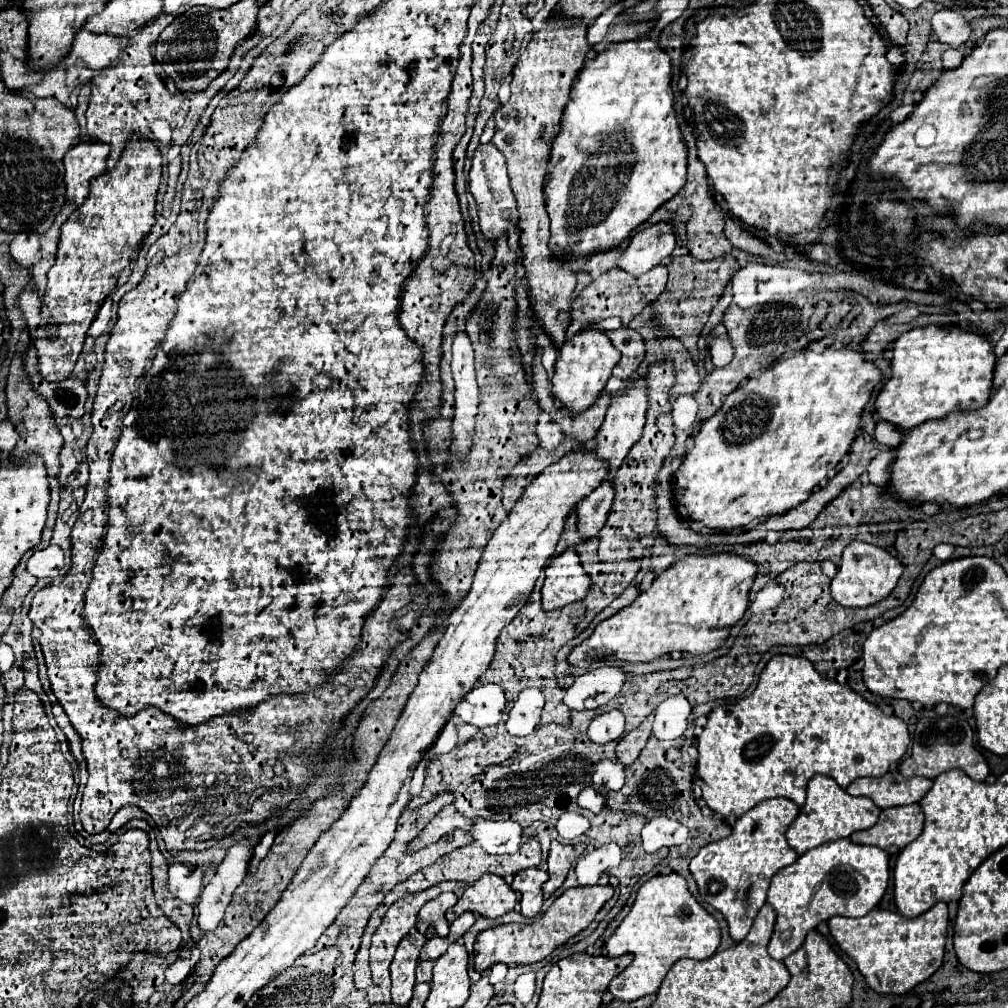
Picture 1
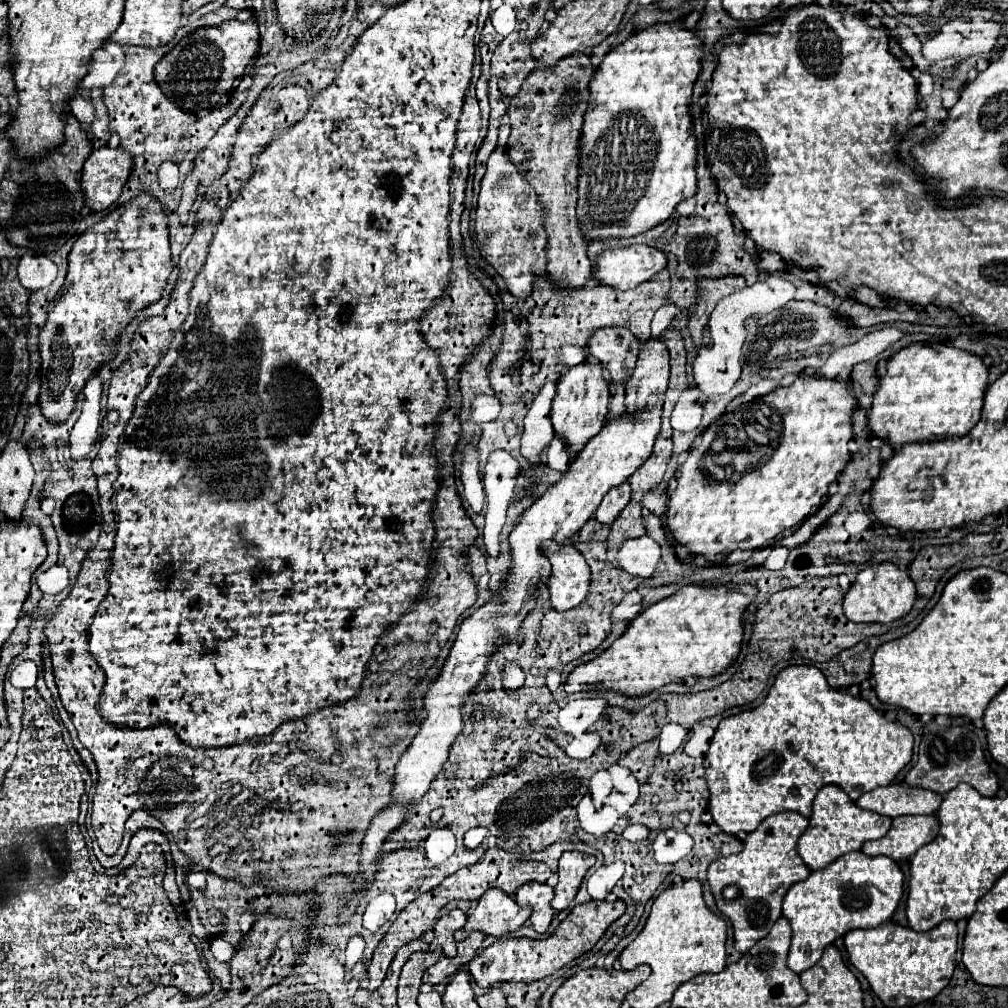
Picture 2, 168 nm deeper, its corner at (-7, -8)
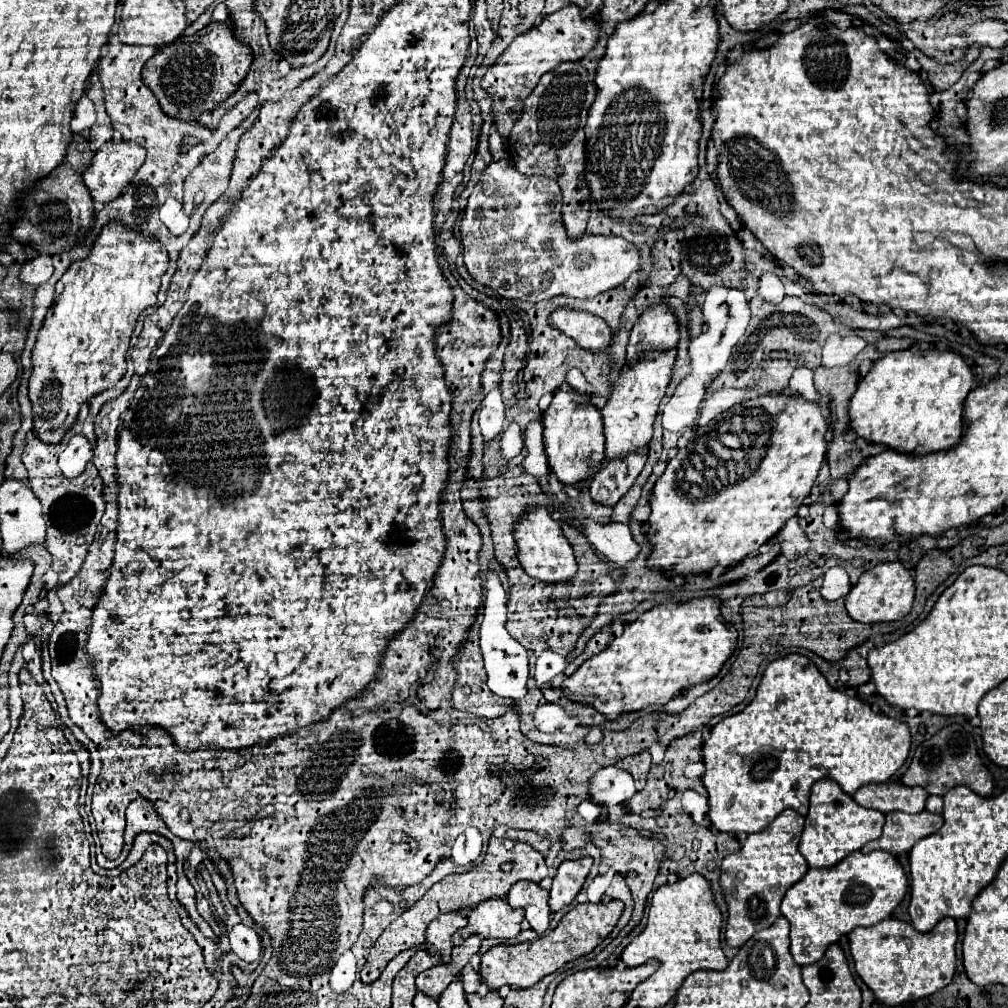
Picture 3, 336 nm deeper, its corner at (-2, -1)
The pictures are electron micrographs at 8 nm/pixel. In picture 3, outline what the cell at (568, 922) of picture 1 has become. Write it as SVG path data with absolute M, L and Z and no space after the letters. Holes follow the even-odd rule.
M612 900L608 904L602 904L602 902L600 904L590 904L590 902L578 904L560 920L560 924L552 932L546 932L536 942L490 948L482 956L480 976L488 984L490 990L498 990L502 986L532 988L544 976L560 970L566 962L590 954L614 930L618 918L622 916L622 910L624 910L624 904L620 900Z

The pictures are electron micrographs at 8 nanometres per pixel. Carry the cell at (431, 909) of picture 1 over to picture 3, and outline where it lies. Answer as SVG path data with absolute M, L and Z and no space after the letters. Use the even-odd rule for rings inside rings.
M450 912L450 914L442 914L438 916L438 920L432 920L428 930L426 930L426 944L432 952L440 954L442 962L448 964L450 962L450 952L454 948L452 944L452 934L460 928L464 928L468 924L466 916L462 916L460 912Z

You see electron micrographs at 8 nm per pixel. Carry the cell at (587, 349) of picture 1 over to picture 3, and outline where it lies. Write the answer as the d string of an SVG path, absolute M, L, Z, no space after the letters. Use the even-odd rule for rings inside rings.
M570 388L568 392L556 392L550 408L542 416L542 426L544 426L544 450L546 450L546 456L548 456L548 466L554 472L556 480L564 486L576 486L584 480L590 480L594 476L594 468L598 468L604 460L602 416L600 416L600 410L590 404L590 396L580 394L574 388Z

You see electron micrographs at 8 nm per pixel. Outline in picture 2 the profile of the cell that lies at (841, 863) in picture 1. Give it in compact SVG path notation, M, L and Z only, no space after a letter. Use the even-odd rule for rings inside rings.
M851 851L829 863L825 869L789 887L783 899L783 917L789 919L793 937L787 955L787 967L801 973L813 967L823 949L851 929L871 929L891 919L903 895L903 873L889 857L869 857L863 851Z

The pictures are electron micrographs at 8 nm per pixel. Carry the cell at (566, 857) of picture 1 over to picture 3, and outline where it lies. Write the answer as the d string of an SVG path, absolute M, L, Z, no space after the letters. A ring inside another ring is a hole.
M592 858L582 860L566 860L560 864L558 874L554 876L552 890L550 890L550 908L552 912L558 912L566 908L576 894L582 890L582 884L586 882L590 870L592 870Z

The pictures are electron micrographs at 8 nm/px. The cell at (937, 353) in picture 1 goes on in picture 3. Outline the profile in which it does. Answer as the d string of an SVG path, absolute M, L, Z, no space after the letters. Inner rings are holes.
M890 352L876 360L872 370L858 382L848 406L850 428L866 442L884 444L902 454L924 456L948 450L962 436L962 408L974 386L970 366L954 352Z

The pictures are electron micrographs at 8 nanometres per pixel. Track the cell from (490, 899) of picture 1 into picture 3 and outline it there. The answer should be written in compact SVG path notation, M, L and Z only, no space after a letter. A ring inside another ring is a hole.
M492 898L474 908L468 916L468 926L458 930L452 936L454 946L460 946L468 936L482 936L482 938L498 938L498 940L512 940L520 934L520 924L524 916L522 910L510 908L504 898Z

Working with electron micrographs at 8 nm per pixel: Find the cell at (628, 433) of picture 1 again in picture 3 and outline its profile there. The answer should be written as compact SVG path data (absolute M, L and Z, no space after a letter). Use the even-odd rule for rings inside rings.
M658 302L654 306L646 308L646 312L642 312L642 316L638 316L638 320L630 332L626 360L628 360L628 364L632 364L634 360L638 360L638 356L648 346L670 348L670 346L676 346L678 340L680 340L678 320L676 320L672 308L666 302Z

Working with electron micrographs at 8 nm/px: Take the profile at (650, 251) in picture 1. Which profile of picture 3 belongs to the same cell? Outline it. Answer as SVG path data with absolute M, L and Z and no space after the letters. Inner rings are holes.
M508 158L492 162L486 172L482 172L480 182L474 186L464 208L460 238L464 246L464 264L468 274L478 284L492 288L498 292L498 296L510 300L540 302L560 294L574 298L592 298L600 292L616 288L640 268L638 250L634 248L634 244L622 238L606 238L586 232L584 236L570 240L562 224L562 194L558 184L548 176L520 174Z

